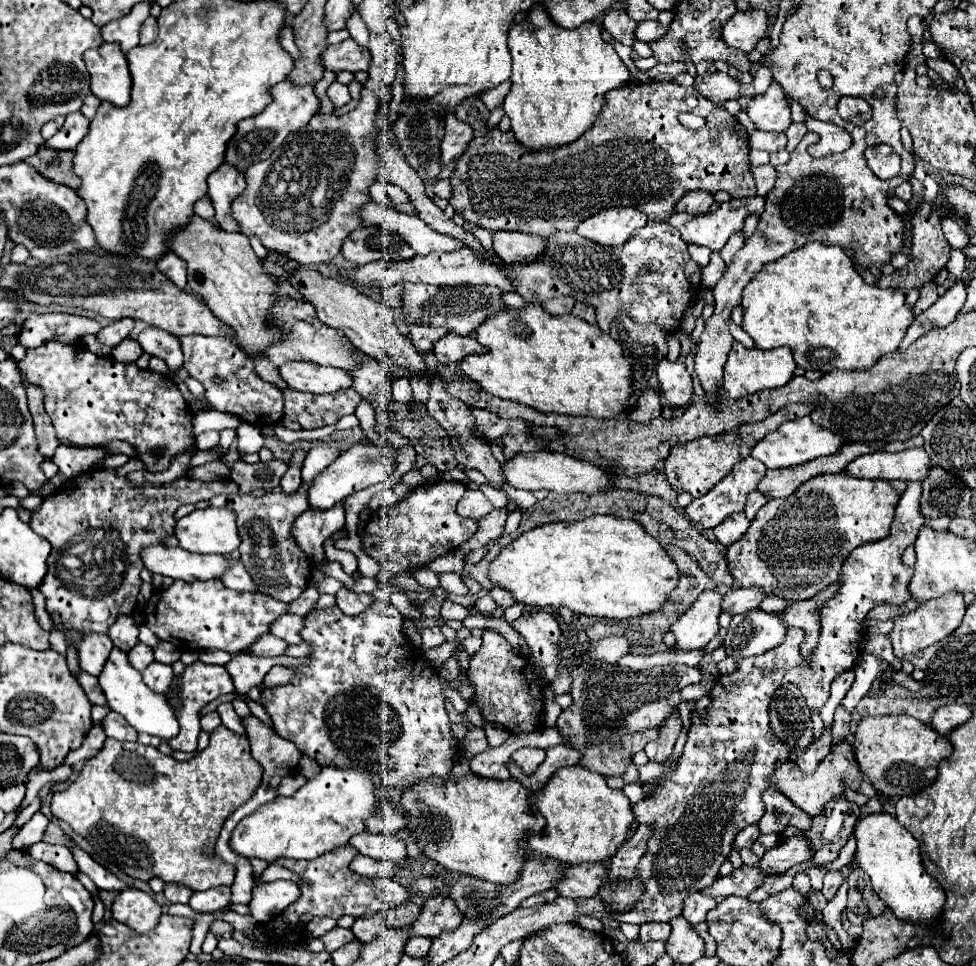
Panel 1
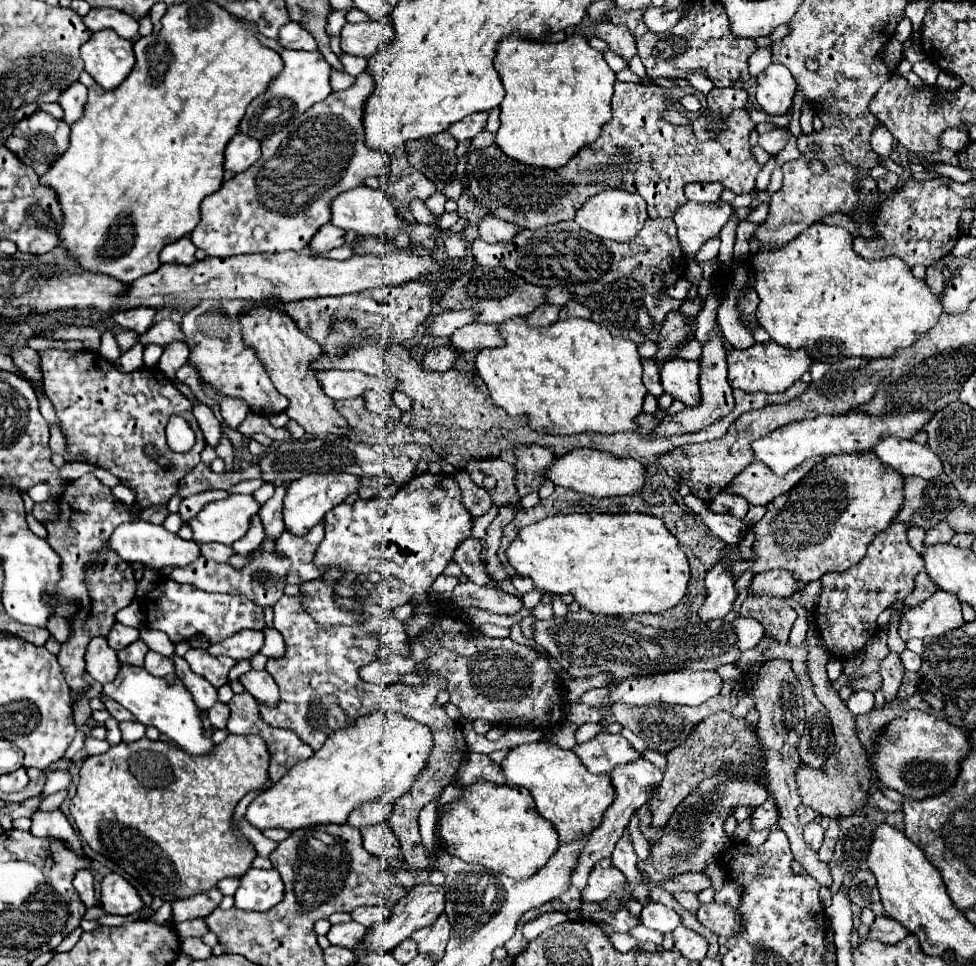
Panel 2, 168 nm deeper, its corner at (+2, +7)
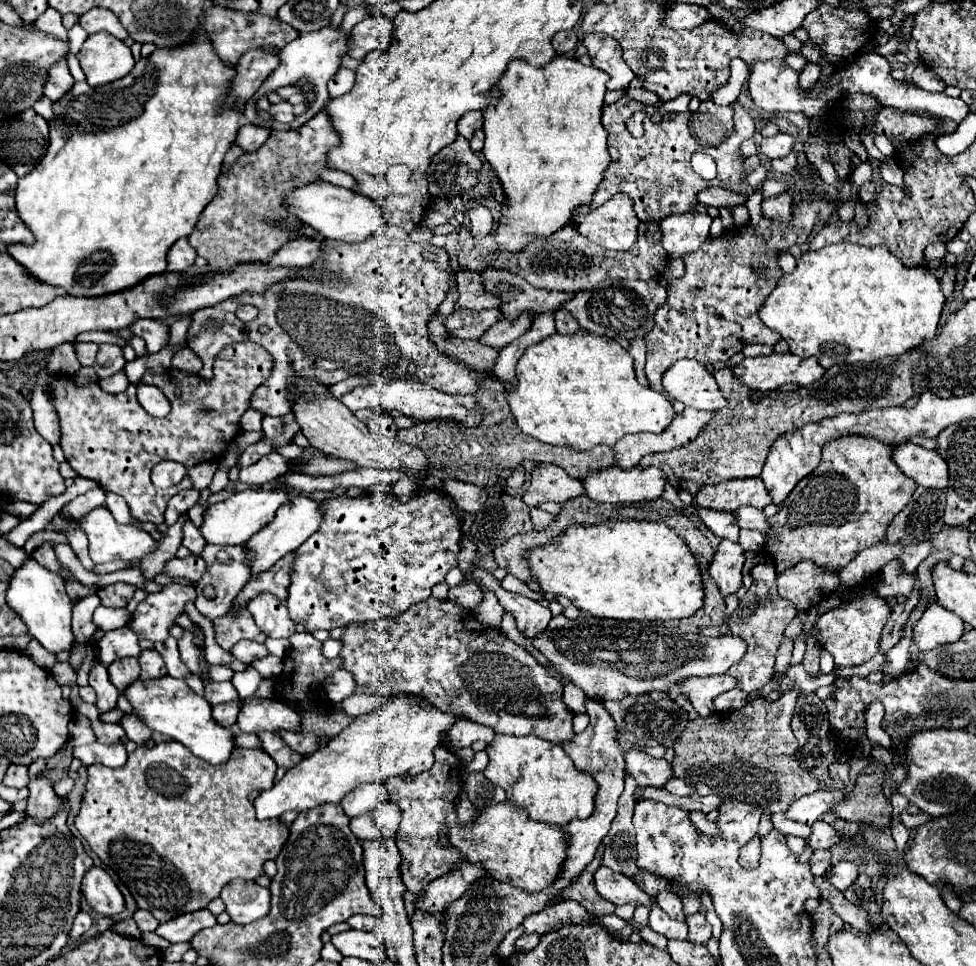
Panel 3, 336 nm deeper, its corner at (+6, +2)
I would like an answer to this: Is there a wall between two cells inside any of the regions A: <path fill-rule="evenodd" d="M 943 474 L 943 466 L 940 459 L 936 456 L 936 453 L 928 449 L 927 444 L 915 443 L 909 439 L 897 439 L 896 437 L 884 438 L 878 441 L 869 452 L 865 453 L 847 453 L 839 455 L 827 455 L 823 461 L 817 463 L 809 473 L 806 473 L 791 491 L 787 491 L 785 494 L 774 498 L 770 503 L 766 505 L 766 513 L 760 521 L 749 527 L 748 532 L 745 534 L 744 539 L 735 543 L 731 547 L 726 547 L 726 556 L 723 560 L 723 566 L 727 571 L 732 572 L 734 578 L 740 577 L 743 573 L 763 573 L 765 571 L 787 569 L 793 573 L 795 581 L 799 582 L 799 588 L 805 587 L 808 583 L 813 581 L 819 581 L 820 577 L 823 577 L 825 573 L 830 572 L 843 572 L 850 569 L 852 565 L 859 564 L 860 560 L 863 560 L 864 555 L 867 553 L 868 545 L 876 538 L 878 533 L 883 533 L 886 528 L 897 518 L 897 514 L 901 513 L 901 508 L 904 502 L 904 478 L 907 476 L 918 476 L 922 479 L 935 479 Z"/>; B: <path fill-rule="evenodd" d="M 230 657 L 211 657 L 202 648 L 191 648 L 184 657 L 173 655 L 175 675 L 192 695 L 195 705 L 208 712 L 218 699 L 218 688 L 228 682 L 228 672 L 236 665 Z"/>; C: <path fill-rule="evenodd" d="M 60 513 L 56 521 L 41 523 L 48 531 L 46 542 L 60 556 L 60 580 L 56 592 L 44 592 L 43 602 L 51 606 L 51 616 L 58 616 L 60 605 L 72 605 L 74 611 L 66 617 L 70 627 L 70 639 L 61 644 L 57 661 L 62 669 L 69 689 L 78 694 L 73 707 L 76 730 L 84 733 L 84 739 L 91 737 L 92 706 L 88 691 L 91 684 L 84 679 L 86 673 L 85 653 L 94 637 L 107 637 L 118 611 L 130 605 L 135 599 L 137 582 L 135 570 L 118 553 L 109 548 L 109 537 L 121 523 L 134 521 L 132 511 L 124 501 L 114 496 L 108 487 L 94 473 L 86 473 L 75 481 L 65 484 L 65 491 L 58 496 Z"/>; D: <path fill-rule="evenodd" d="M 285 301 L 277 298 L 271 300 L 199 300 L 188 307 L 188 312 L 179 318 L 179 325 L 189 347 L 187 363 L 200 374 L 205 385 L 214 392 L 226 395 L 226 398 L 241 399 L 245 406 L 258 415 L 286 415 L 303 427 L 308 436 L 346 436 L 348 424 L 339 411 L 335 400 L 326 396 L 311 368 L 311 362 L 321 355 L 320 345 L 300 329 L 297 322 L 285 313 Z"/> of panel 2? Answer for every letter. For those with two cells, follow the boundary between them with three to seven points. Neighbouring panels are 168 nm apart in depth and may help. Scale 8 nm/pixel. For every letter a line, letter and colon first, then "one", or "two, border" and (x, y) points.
A: two, border (868, 452), (871, 452), (883, 464), (896, 470), (904, 477)
B: two, border (183, 657), (194, 672), (203, 676), (217, 689)
C: one
D: two, border (251, 302), (237, 316), (240, 336), (254, 352), (271, 383), (287, 398), (286, 411)

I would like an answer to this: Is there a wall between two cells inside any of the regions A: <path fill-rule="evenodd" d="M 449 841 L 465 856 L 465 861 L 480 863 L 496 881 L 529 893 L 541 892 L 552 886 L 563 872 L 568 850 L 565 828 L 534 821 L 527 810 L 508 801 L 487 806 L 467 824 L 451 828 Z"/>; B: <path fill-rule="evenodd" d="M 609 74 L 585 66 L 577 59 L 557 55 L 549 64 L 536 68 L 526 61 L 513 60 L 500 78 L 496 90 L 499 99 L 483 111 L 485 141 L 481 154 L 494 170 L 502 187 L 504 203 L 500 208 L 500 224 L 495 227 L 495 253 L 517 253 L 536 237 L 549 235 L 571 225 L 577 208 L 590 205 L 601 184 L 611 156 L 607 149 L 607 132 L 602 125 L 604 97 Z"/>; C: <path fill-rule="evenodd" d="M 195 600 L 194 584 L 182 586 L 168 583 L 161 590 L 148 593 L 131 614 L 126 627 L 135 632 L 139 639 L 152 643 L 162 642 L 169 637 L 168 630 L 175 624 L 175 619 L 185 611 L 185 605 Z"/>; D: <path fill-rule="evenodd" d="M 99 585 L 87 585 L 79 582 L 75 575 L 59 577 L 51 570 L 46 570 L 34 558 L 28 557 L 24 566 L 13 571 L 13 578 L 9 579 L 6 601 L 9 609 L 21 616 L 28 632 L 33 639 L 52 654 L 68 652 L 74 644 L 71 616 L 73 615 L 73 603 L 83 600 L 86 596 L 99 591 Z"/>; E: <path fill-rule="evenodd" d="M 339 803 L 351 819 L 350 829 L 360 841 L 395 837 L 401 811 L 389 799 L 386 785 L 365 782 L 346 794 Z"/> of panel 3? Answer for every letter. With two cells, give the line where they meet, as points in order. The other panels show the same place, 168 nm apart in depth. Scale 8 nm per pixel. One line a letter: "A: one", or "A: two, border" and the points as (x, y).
A: one
B: one
C: one
D: two, border (63, 577), (64, 589), (67, 596), (73, 602)
E: two, border (389, 799), (384, 800), (369, 812), (361, 813), (351, 819)

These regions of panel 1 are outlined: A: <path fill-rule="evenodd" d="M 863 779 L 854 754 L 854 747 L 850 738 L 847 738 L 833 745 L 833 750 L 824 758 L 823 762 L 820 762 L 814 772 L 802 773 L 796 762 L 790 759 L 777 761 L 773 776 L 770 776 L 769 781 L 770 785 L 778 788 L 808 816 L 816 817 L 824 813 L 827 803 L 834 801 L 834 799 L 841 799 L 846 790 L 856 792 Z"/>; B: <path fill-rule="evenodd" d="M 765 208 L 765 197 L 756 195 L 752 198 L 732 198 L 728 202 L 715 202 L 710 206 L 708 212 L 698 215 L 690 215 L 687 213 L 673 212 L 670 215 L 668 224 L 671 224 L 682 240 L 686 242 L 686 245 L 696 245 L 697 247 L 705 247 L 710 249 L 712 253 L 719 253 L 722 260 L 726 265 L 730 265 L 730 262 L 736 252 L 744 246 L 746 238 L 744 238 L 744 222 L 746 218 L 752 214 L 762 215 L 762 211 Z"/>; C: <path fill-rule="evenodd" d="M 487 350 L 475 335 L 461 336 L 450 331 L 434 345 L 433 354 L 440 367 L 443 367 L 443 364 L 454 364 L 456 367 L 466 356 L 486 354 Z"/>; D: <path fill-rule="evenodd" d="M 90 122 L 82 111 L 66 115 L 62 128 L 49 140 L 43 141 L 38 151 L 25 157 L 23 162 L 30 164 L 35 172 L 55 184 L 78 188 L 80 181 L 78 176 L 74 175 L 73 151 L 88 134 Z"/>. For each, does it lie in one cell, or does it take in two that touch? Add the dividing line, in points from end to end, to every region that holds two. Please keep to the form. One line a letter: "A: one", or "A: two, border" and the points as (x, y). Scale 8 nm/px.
A: one
B: two, border (741, 230), (736, 231), (718, 252)
C: one
D: two, border (45, 141), (44, 143), (53, 149), (72, 151)

